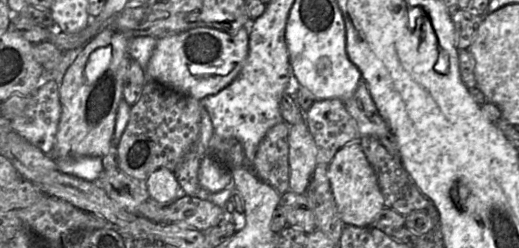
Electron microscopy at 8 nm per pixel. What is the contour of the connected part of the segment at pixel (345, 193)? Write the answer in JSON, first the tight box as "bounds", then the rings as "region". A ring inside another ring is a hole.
{"bounds":[328,141,384,227],"region":[[[353,141],[336,152],[328,164],[328,178],[344,226],[365,227],[373,225],[384,208],[383,195],[379,189],[376,174],[368,162],[359,141]]]}

